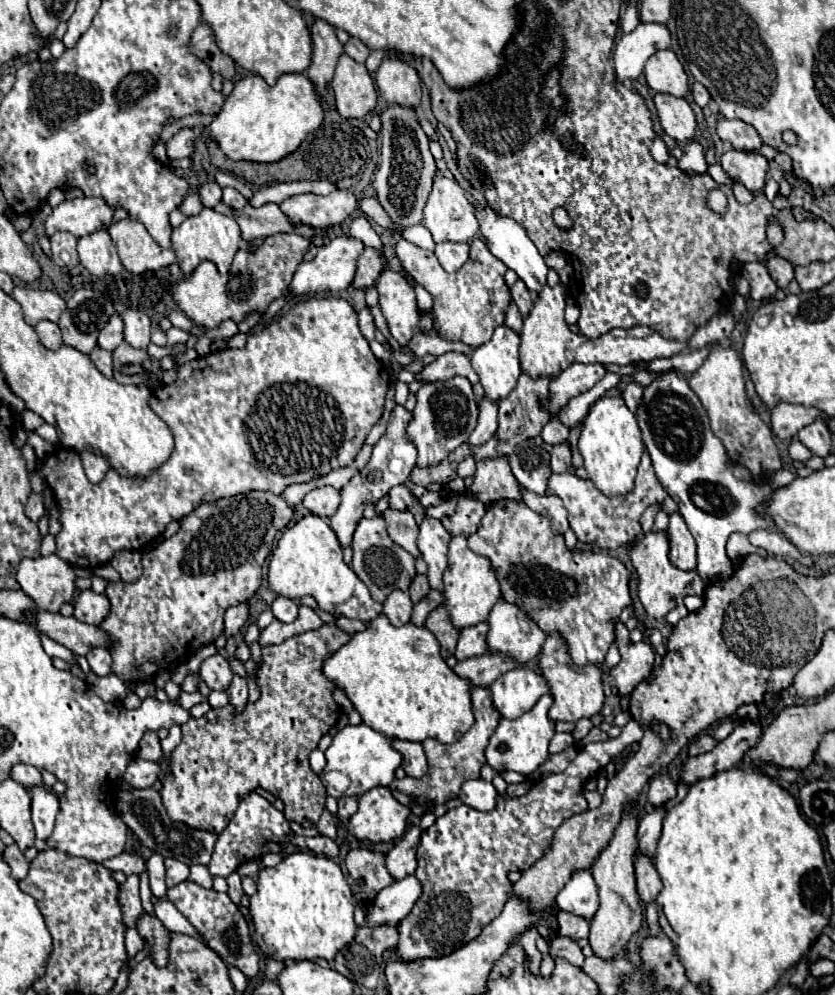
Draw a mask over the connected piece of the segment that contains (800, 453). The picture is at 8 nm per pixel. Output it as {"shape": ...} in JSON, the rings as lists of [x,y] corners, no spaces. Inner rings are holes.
{"shape":[[[795,440],[795,442],[789,446],[789,454],[791,454],[793,460],[801,460],[801,462],[807,462],[807,460],[813,456],[799,440]]]}

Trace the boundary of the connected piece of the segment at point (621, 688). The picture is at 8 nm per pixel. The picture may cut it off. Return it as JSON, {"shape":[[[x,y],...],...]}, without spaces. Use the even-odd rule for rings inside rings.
{"shape":[[[617,622],[615,624],[617,632],[617,644],[621,652],[621,662],[613,668],[613,672],[607,676],[607,682],[617,688],[619,696],[627,696],[633,692],[633,688],[643,682],[653,668],[653,650],[649,644],[639,642],[639,644],[629,644],[629,630]]]}

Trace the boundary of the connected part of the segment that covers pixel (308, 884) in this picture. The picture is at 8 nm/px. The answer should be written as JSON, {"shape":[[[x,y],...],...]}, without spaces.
{"shape":[[[293,852],[277,866],[263,868],[257,878],[257,894],[251,896],[251,918],[259,948],[275,960],[333,960],[355,938],[355,898],[341,870],[327,856]]]}

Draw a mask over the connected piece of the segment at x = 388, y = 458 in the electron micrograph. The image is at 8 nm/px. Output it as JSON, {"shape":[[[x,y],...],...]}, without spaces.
{"shape":[[[397,406],[393,410],[391,418],[389,418],[389,424],[387,424],[385,434],[373,446],[373,454],[371,454],[371,460],[367,462],[367,466],[357,476],[353,476],[347,482],[347,486],[341,488],[341,504],[339,504],[339,510],[335,512],[335,516],[331,518],[331,528],[337,534],[337,540],[339,540],[341,548],[347,548],[351,544],[353,532],[357,528],[357,522],[363,518],[365,506],[371,504],[371,502],[377,502],[393,486],[403,484],[409,478],[411,470],[415,468],[417,448],[407,440],[407,432],[405,432],[409,420],[411,420],[411,412],[407,412],[403,406]]]}

